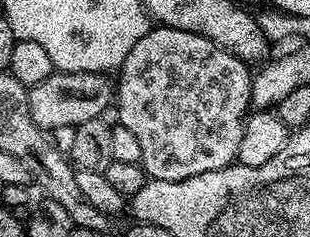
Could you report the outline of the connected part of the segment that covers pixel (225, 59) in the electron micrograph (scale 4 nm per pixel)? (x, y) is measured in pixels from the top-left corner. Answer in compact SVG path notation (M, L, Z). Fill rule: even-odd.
M153 26L129 50L129 58L117 73L118 123L137 137L143 154L142 166L152 180L177 182L209 170L221 170L236 163L243 126L251 108L251 77L248 61L217 46L209 38L189 30Z

